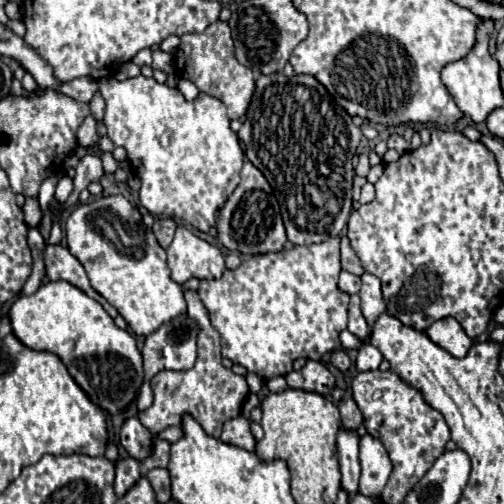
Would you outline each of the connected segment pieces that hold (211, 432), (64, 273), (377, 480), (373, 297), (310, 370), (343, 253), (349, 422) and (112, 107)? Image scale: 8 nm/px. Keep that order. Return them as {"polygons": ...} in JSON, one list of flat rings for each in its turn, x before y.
{"polygons":[[[186,290,184,292,186,296,186,302,188,302,188,316,190,320,196,320,196,326,198,326,198,340,197,340,197,360,194,364,194,368,186,370,186,372,170,372,170,370,162,370,158,372,154,378,152,378,152,392,154,392,154,404,146,410,146,412,140,412,138,418,140,422,150,430,152,436,156,436,158,432,166,430,168,426,178,426,182,416,184,414,190,414,202,428,204,432,208,432,208,436,220,436,222,432,222,424,230,418,236,418,240,414,240,408,248,396,248,384,246,384,246,378,244,376,238,376,234,374,232,370,224,368,222,366,222,354,220,354,220,334,212,328,210,324,210,318,208,318,208,310,204,308,202,300,198,298,198,292,194,290]],[[46,246,46,254,44,254,44,260,46,260,46,276,48,280,66,280,70,284,74,284,76,288,80,288,82,292,86,292,90,298,94,298,96,302,100,302,106,312,114,318,118,312,114,306,108,304,106,298,102,298,88,282,86,278,86,272,84,272,84,266,80,264,78,258,74,258,70,254,68,248,64,246]],[[368,434,360,438,360,466,362,470,358,492,364,496,378,498,392,472,392,462,388,458,384,444,380,444,380,440]],[[368,272,362,274,360,300,362,300,362,314,364,314,366,322,372,326,376,322,376,318,386,312,386,302,380,292,380,280]],[[308,359,304,368,296,372,286,374,286,382,290,388,298,388,298,390,306,390,306,392,316,392,320,396,330,396,332,388,334,388,334,376,330,374,330,370,314,360]],[[342,230,342,234,340,234,340,264,342,264,342,268,344,268,346,272,358,274,358,276,364,272,358,256,356,256,354,250,350,248,350,242,348,242,348,236,346,236,344,230]],[[342,400,338,404,338,410,342,414,342,424,344,428,350,428,350,430,356,430,360,424,362,424,362,412,360,408,356,406,354,400]],[[142,74,124,82,116,78,104,78,98,80,98,86,100,94,106,100,104,124,108,128,108,138,114,144,126,148,128,160,136,176,140,176,142,180,140,204,150,214,184,220,200,232,208,232,216,224,216,210,238,186,244,160,244,152,240,148,236,132,232,132,230,128,224,104,208,94,200,94,194,102,188,102,184,100,180,90,158,84,154,78,144,78]]]}

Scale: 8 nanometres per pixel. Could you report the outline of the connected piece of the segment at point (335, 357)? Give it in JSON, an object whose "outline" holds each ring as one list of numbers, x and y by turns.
{"outline":[[340,348,340,350,334,350,332,352,332,356,330,356,330,362,338,368,338,370,342,370,342,372,346,372,348,368,350,368,350,358,346,356,346,352]]}

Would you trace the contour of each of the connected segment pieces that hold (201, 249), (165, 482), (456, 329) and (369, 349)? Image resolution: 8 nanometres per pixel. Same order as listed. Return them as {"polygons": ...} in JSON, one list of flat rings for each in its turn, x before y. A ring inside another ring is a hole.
{"polygons":[[[184,226,176,230,168,248,168,266,178,284,190,278,220,278,226,270,225,258,218,246,198,238]],[[152,468,148,474,148,480,156,492,158,502,168,502,170,500,170,476,166,468]],[[442,318,434,322,426,334,432,342,436,342,440,348,448,350,456,358,464,358,472,346,472,340,466,336,466,332,460,328,460,324,454,318]],[[362,344,358,350,358,358,356,358,356,370,358,372,366,372,366,370,376,370,382,362,382,354,378,348,374,348,372,344]]]}

